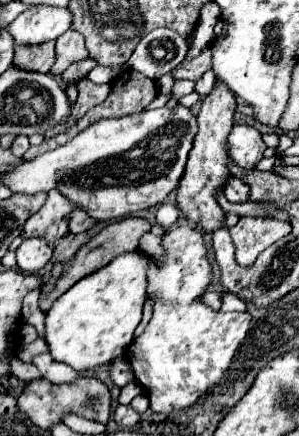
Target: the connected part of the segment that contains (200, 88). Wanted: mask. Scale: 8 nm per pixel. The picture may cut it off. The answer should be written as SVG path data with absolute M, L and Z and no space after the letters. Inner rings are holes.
M210 69L195 82L195 92L197 92L199 96L205 96L205 92L213 90L213 84L215 84L215 74L213 74L213 70Z

